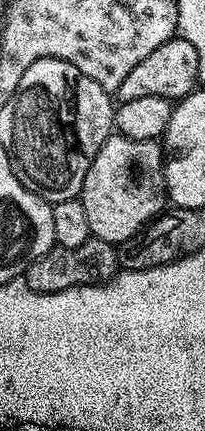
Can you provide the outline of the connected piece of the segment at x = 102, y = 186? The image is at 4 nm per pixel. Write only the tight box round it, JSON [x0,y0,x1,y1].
[81,133,169,244]

